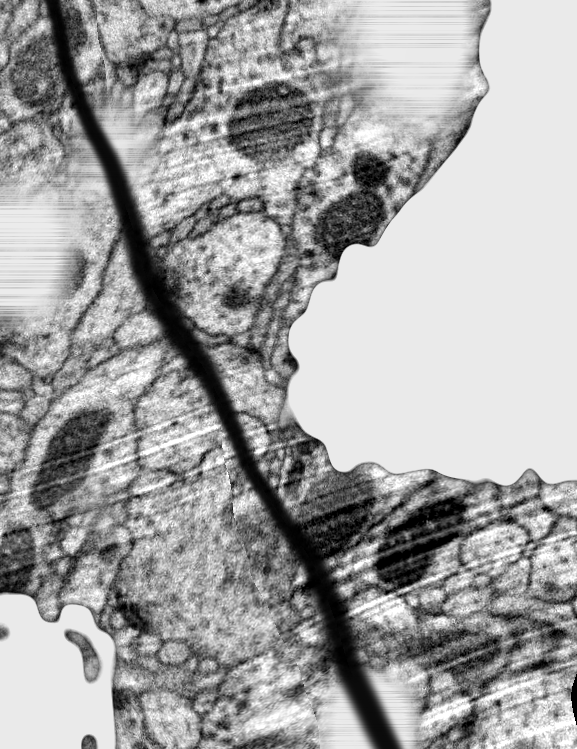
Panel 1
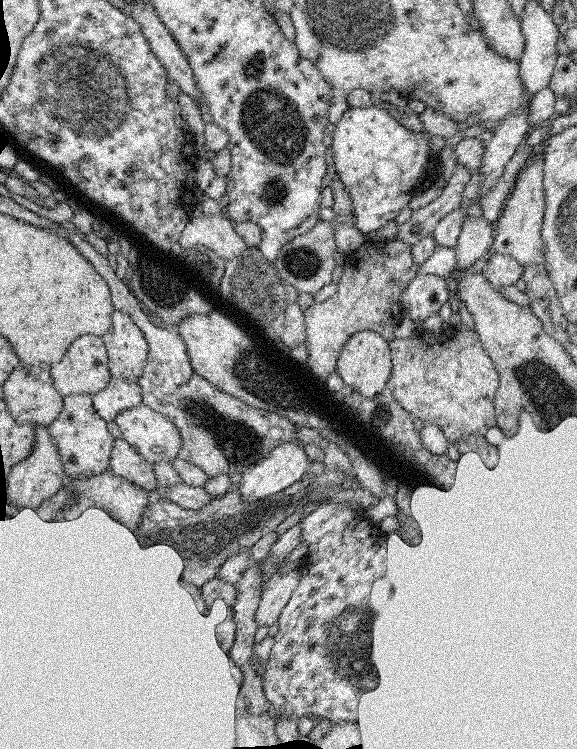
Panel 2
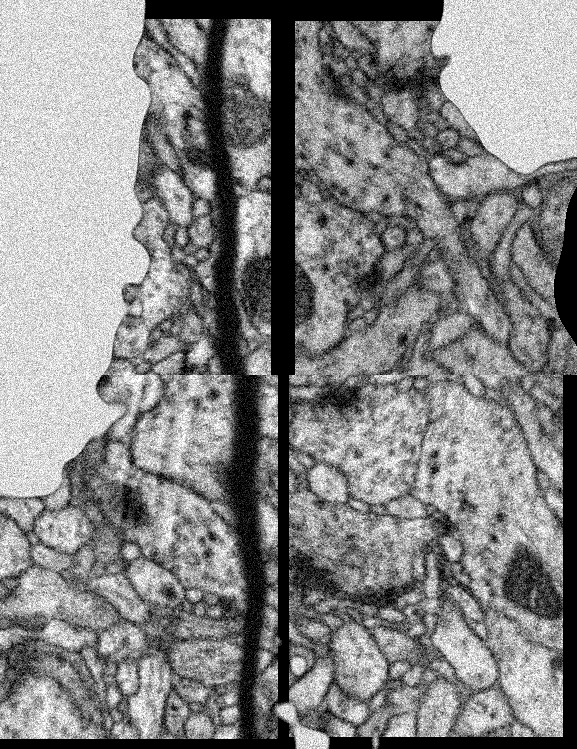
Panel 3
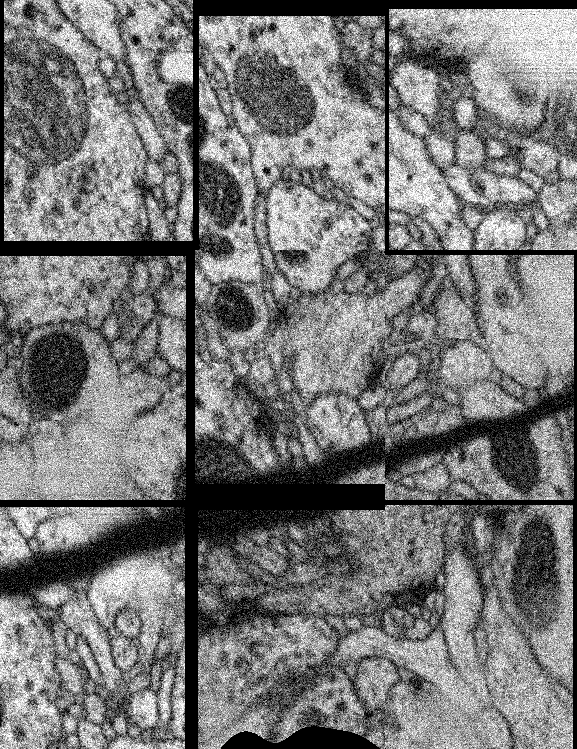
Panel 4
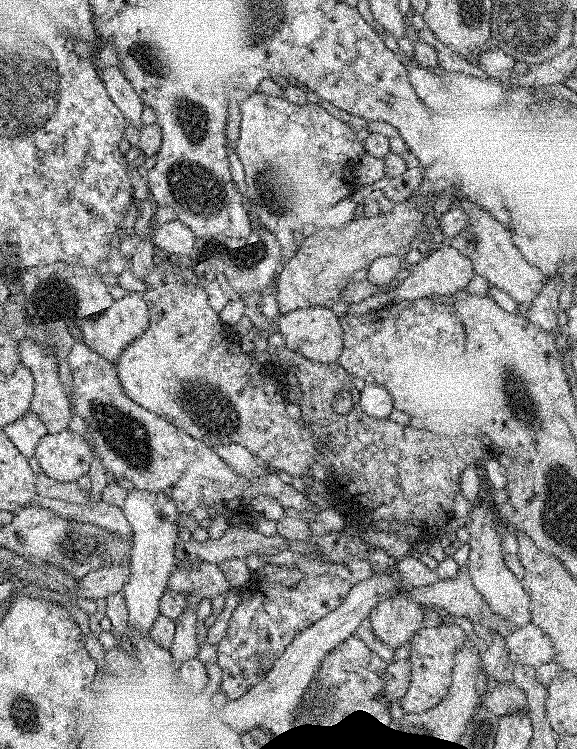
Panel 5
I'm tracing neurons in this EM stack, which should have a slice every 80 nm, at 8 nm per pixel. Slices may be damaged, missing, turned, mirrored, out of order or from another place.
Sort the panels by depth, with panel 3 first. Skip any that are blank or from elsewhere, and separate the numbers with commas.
3, 5, 4, 1, 2

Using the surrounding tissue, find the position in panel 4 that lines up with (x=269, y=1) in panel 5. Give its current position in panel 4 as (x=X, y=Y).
(x=291, y=88)

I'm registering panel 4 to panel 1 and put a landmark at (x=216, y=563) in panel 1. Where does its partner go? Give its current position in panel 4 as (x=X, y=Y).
(x=362, y=549)

